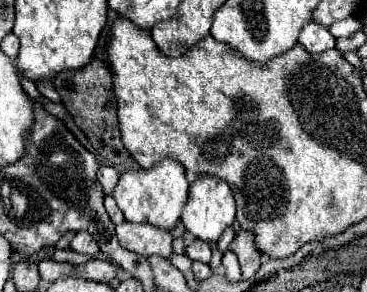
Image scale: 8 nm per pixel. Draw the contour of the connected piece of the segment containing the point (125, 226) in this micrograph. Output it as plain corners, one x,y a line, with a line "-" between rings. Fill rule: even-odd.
122,221
116,225
116,235
120,239
120,245
128,251
136,251
144,257
150,255
162,255
170,257
172,253
172,235
170,231
164,231
160,227
152,227
148,223
128,223

